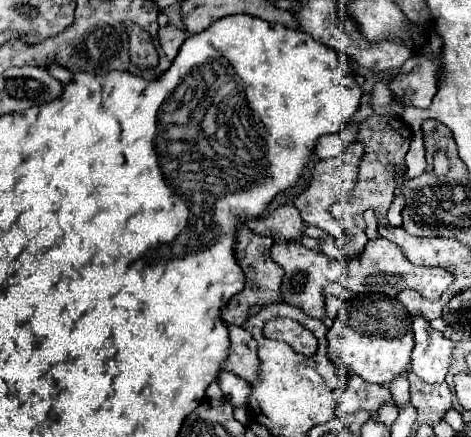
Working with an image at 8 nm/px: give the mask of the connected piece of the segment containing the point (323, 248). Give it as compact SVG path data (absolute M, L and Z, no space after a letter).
M326 236L320 240L320 251L331 258L339 259L341 257L340 251L331 236Z

